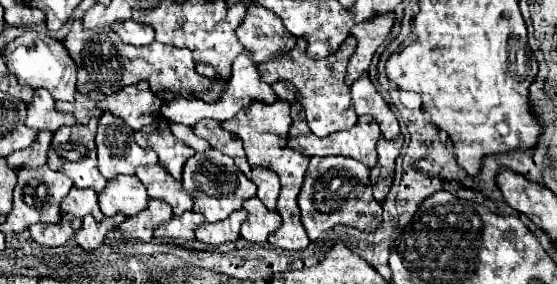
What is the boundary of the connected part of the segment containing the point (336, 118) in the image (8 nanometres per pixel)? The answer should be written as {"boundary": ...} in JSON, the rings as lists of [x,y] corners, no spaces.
{"boundary":[[[349,36],[335,54],[331,54],[325,60],[311,60],[305,58],[305,40],[297,38],[297,44],[293,50],[287,52],[277,52],[269,60],[261,62],[259,76],[267,84],[277,84],[277,82],[289,82],[297,90],[297,100],[303,106],[307,114],[307,124],[315,136],[329,136],[339,130],[349,130],[357,122],[357,114],[353,114],[351,102],[349,102],[349,88],[345,86],[345,68],[349,62],[349,56],[355,52],[355,38]]]}

